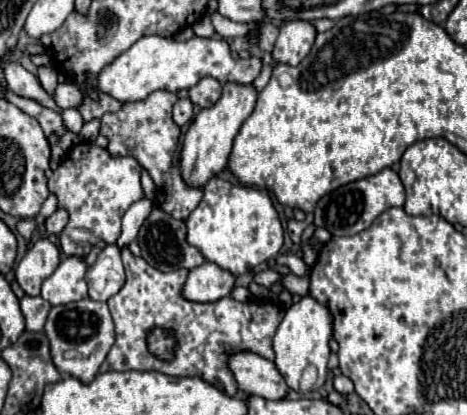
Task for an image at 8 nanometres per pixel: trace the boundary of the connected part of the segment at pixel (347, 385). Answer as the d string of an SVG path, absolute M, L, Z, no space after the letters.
M338 375L338 377L334 377L334 389L342 395L348 395L348 393L354 391L354 385L346 375Z

